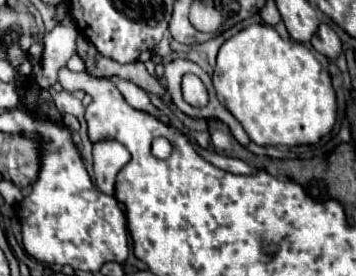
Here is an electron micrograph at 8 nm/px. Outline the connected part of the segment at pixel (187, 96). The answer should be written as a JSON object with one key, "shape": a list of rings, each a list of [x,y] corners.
{"shape":[[[186,74],[182,80],[182,94],[184,100],[192,106],[204,106],[208,102],[208,92],[202,84],[202,80],[194,74]]]}

